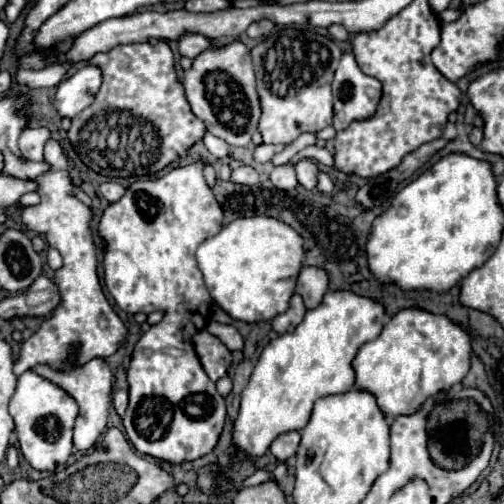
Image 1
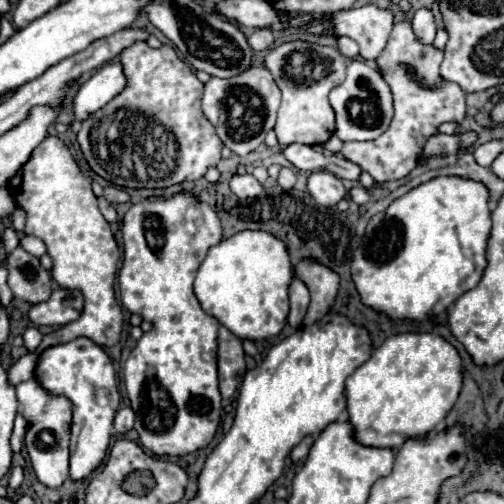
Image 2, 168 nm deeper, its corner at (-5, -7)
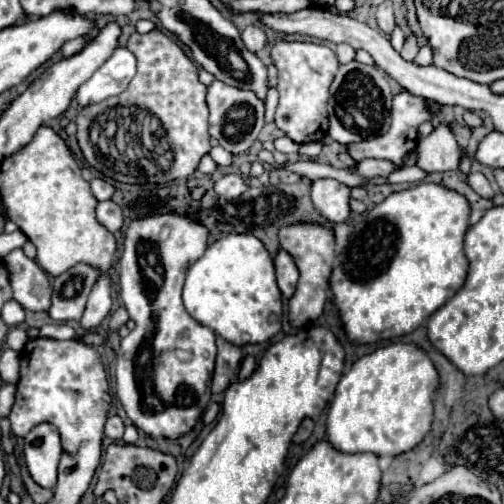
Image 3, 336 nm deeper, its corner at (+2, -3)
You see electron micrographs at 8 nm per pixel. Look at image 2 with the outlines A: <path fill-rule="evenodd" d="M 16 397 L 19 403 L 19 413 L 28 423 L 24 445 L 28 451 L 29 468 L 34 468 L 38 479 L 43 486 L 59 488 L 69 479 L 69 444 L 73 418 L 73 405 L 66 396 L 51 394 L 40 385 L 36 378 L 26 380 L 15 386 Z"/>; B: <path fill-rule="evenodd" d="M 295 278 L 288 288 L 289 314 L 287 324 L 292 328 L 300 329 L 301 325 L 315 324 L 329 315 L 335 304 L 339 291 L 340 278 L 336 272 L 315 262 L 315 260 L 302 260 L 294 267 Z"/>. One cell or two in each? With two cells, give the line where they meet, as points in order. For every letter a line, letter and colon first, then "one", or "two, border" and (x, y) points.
A: one
B: two, border (295, 277), (307, 288), (309, 294), (309, 304), (303, 316), (303, 324)

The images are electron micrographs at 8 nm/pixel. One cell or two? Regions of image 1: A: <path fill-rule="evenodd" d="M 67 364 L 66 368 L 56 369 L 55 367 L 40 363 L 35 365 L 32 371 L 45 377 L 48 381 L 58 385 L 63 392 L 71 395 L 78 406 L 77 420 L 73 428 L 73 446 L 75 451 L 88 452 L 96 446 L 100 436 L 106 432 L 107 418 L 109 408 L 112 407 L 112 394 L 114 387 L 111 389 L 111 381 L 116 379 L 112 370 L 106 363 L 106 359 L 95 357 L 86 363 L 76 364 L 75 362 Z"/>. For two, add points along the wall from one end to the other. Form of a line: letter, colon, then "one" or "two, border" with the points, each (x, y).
A: one

